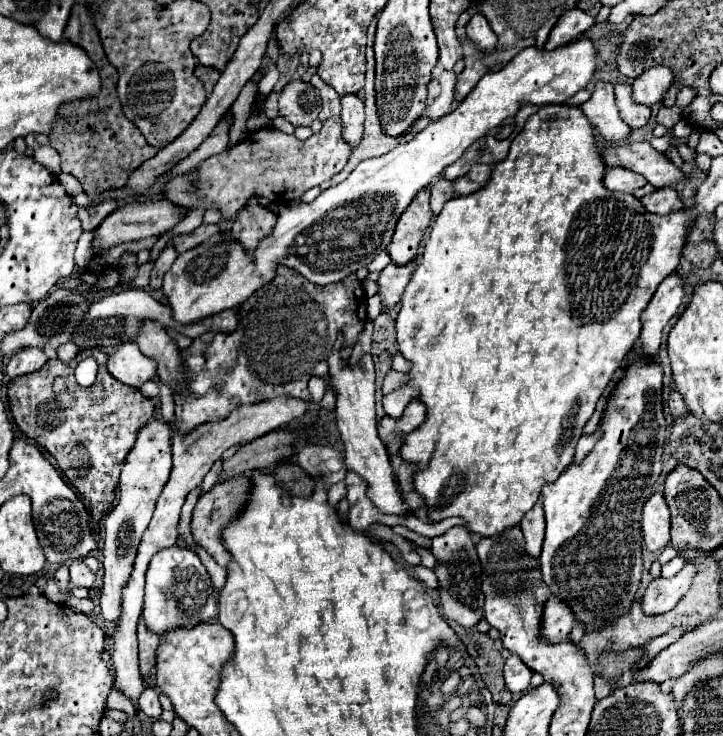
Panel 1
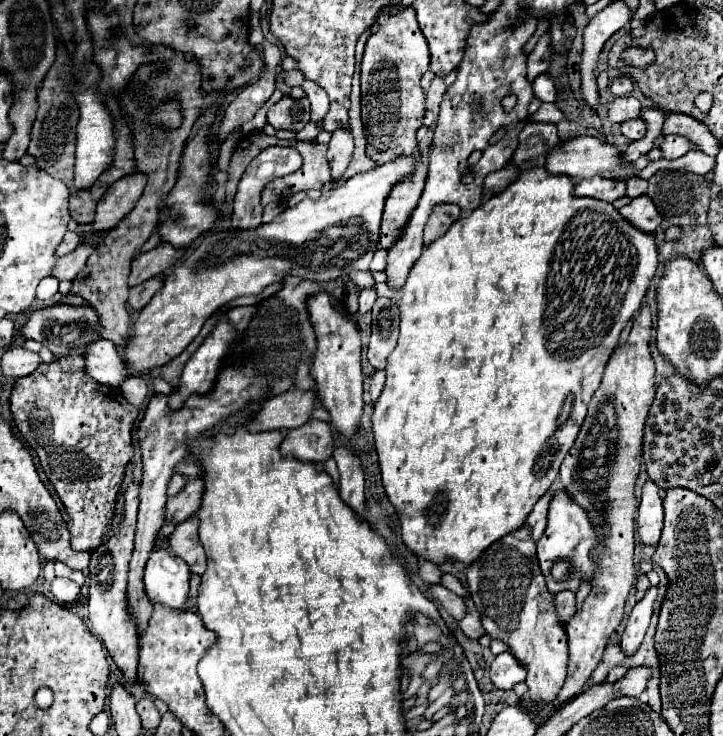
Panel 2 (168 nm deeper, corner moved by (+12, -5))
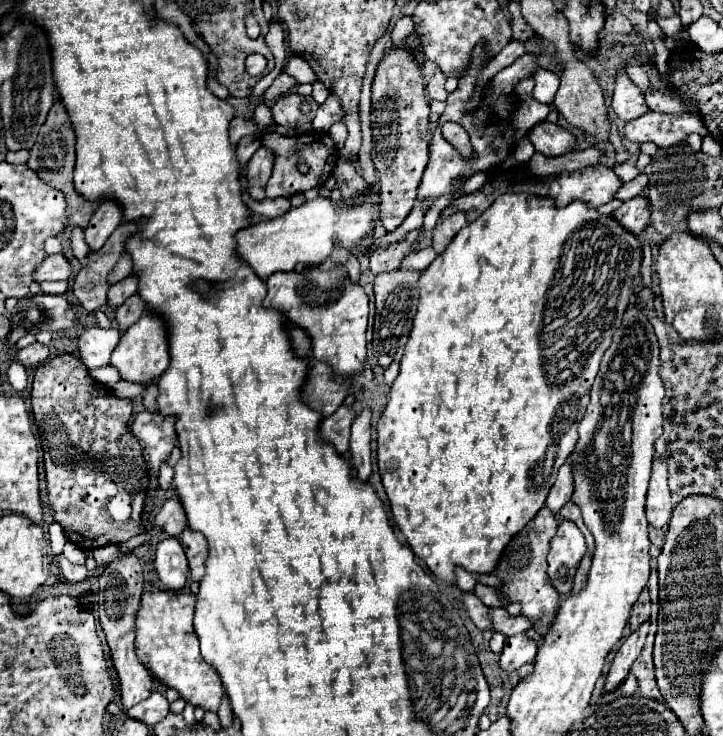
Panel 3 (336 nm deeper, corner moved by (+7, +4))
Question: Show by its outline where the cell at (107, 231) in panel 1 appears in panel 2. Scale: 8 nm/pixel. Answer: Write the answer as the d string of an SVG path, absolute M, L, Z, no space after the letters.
M80 245L76 251L68 253L66 257L60 257L50 275L56 277L58 281L72 281L84 269L84 263L92 251L94 251L92 245Z

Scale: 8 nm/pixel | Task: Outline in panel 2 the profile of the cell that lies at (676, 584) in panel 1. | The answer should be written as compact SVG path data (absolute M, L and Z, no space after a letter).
M652 587L642 601L638 601L628 617L628 623L626 623L626 629L622 633L622 639L620 639L620 647L624 651L624 655L634 655L636 649L640 647L644 635L646 635L646 629L648 629L648 623L650 623L650 617L652 617L652 607L654 607L654 601L656 601L656 587Z

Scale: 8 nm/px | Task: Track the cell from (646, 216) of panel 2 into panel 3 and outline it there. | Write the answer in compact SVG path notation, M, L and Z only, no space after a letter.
M635 196L631 200L625 200L619 210L613 212L613 216L633 234L641 234L647 224L651 222L651 206L649 198L645 196Z

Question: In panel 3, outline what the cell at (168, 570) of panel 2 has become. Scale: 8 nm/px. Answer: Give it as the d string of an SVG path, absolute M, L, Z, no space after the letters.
M177 538L161 540L155 548L155 572L167 590L181 590L189 580L185 552Z

